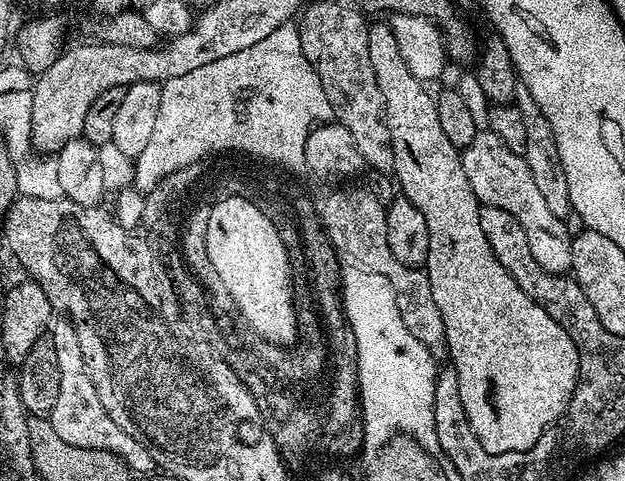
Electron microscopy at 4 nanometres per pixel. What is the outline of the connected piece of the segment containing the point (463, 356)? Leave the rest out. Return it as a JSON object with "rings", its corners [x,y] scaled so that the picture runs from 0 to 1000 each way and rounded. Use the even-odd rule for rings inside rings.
{"rings":[[[598,46],[587,69],[587,110],[594,110],[594,143],[600,143],[600,168],[606,168],[606,193],[613,193],[616,212],[616,241],[619,243],[619,268],[626,277],[626,301],[629,304],[629,351],[627,362],[635,364],[635,380],[642,387],[640,403],[646,412],[656,414],[677,443],[677,453],[683,459],[683,484],[686,486],[686,516],[683,518],[683,543],[677,557],[690,584],[690,611],[696,615],[696,634],[702,634],[702,651],[709,659],[709,684],[712,686],[712,717],[717,744],[722,748],[722,761],[728,767],[731,790],[734,792],[734,825],[741,834],[741,850],[747,859],[747,875],[766,909],[766,925],[779,933],[782,946],[803,946],[805,942],[824,942],[826,938],[842,938],[869,909],[875,890],[891,877],[893,867],[907,850],[914,825],[920,817],[923,798],[923,769],[926,767],[926,734],[920,709],[901,684],[896,661],[878,657],[880,649],[870,638],[864,638],[854,622],[843,617],[830,593],[824,593],[824,576],[805,559],[798,534],[786,518],[779,501],[779,491],[773,484],[773,468],[766,468],[766,443],[771,424],[763,420],[760,401],[754,393],[754,376],[747,376],[747,360],[741,360],[741,335],[738,333],[738,314],[709,277],[709,266],[702,262],[702,235],[699,233],[698,204],[690,195],[682,175],[658,143],[651,143],[651,127],[645,127],[645,110],[638,110],[638,91],[632,85],[632,69],[624,60],[621,46]]]}

